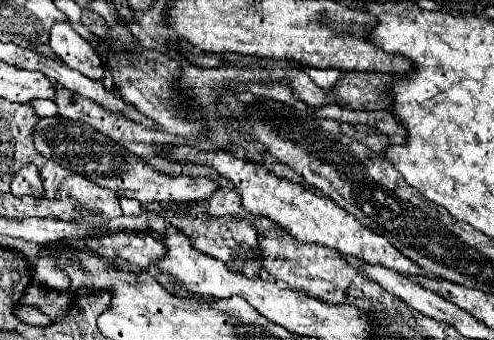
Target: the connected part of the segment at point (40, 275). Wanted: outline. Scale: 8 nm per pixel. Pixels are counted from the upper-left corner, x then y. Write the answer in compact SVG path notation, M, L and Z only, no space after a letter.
M41 255L35 261L33 273L35 273L35 281L49 289L65 293L67 287L71 287L69 275L63 271L63 267L57 263L57 257L53 257L53 255Z

